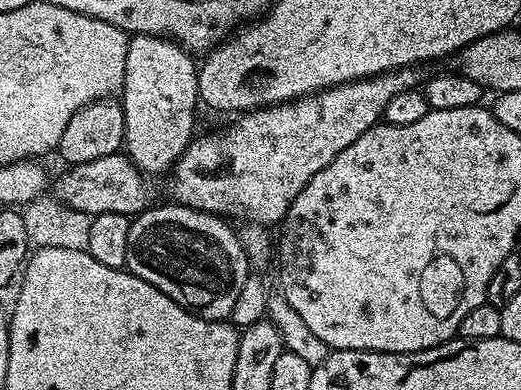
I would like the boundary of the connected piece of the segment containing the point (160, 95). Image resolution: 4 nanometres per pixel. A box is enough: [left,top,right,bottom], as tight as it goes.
[121,34,199,175]

